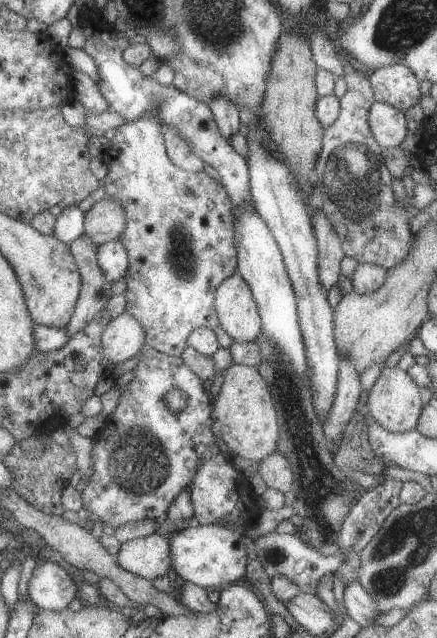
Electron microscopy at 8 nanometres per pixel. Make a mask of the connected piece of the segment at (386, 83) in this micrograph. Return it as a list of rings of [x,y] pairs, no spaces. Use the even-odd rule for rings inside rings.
[[[386,65],[367,72],[374,101],[405,111],[420,102],[419,80],[402,65]]]

